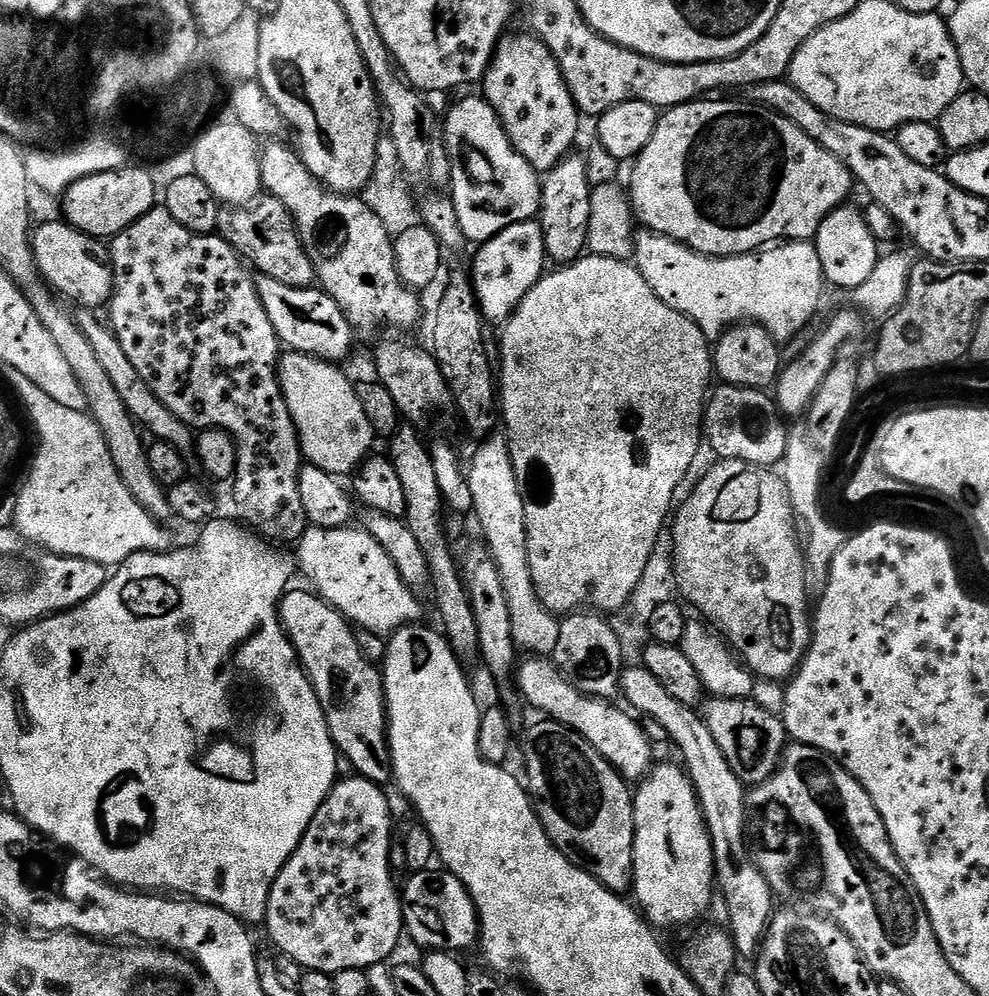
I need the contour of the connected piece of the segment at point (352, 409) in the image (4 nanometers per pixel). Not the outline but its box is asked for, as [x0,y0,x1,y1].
[280,351,378,478]

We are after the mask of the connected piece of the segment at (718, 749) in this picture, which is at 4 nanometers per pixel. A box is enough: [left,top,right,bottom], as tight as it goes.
[619,666,774,957]

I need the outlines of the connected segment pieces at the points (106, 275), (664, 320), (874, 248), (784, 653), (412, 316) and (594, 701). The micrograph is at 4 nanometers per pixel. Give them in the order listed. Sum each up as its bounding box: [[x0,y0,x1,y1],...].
[[32,218,112,310],[498,254,714,614],[814,206,882,290],[670,460,812,681],[260,142,420,330],[514,658,654,782]]

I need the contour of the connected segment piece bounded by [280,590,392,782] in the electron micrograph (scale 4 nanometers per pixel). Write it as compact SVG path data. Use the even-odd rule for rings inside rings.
M289 590L284 593L284 599L280 602L280 624L287 632L296 651L296 658L308 675L308 681L322 706L339 755L343 759L345 756L356 767L353 769L365 780L387 781L392 770L392 755L388 749L388 704L384 700L384 678L381 669L373 661L366 659L362 650L358 650L353 625L345 620L337 608L331 608L315 591L307 591Z

